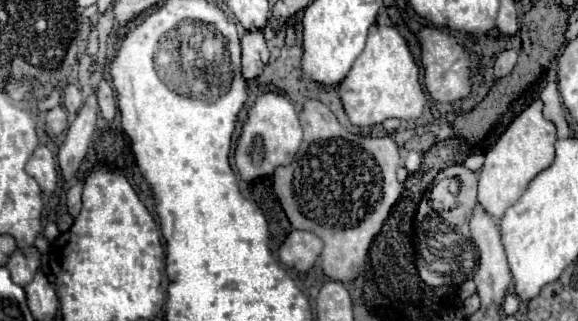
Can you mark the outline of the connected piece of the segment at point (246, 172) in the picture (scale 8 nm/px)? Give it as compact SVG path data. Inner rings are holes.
M262 94L256 98L254 106L248 110L248 120L242 128L236 146L236 166L244 180L254 180L258 176L270 176L278 166L288 166L302 142L302 126L294 104L280 94Z

